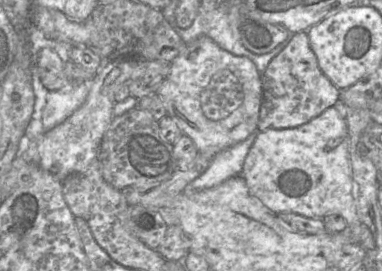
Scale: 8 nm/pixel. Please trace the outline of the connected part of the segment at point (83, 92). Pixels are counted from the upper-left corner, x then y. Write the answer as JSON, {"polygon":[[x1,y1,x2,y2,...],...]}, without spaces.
{"polygon":[[71,82,57,91,47,91,45,107,41,113,42,132,47,132,64,122,86,100,89,83]]}

